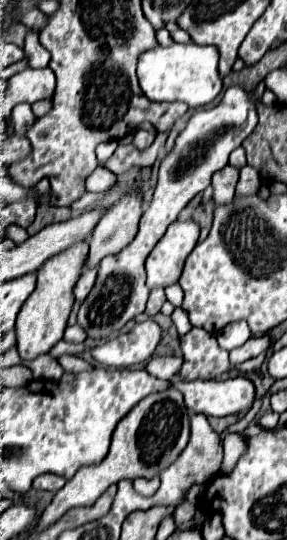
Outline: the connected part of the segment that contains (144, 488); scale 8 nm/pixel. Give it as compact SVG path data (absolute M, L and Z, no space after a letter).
M136 478L136 480L132 482L132 486L134 486L134 490L136 490L140 496L154 496L156 490L160 488L160 478L150 478L150 480L146 480L146 478Z

